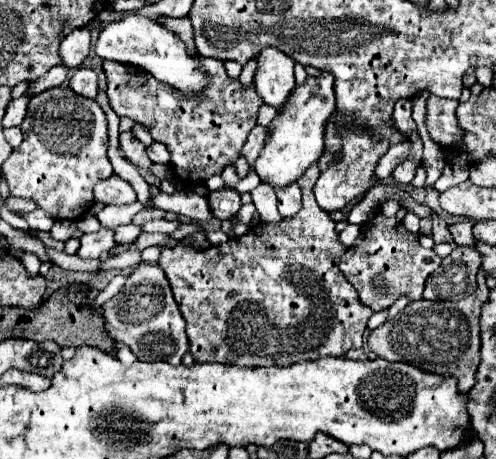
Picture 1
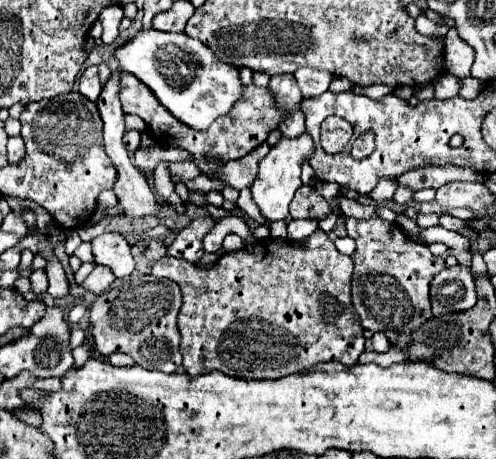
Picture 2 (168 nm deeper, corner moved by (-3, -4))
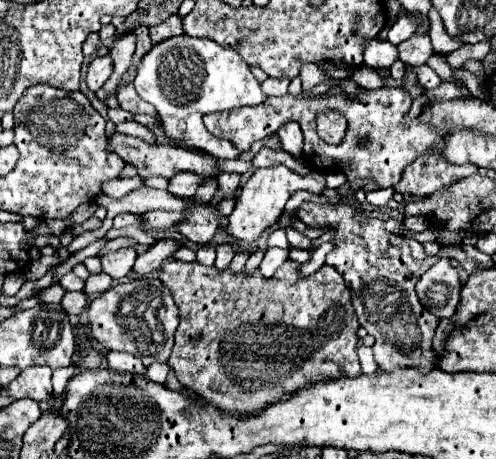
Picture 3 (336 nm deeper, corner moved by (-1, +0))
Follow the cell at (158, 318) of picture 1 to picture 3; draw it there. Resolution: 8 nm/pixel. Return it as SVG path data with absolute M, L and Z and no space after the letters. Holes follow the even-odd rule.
M133 280L129 284L117 284L99 294L89 304L89 322L93 338L97 338L107 350L123 350L139 358L145 366L153 362L167 362L173 348L173 334L179 324L177 306L171 292L161 280Z

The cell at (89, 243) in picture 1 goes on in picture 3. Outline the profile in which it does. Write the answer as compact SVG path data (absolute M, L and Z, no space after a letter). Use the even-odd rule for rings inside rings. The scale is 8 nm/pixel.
M121 248L119 252L107 254L107 256L101 258L103 272L109 274L113 280L119 280L119 278L123 278L131 272L135 258L137 258L135 248Z

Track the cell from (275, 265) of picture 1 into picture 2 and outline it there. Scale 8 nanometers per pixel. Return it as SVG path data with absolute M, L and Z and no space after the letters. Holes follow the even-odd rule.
M321 228L305 238L303 246L281 238L263 238L253 244L253 252L245 248L227 252L211 268L165 256L157 260L151 270L153 276L171 278L181 288L183 306L179 312L179 330L185 372L199 376L219 370L239 378L281 378L329 360L343 362L345 366L357 364L365 336L351 302L351 272L353 260L339 254Z

